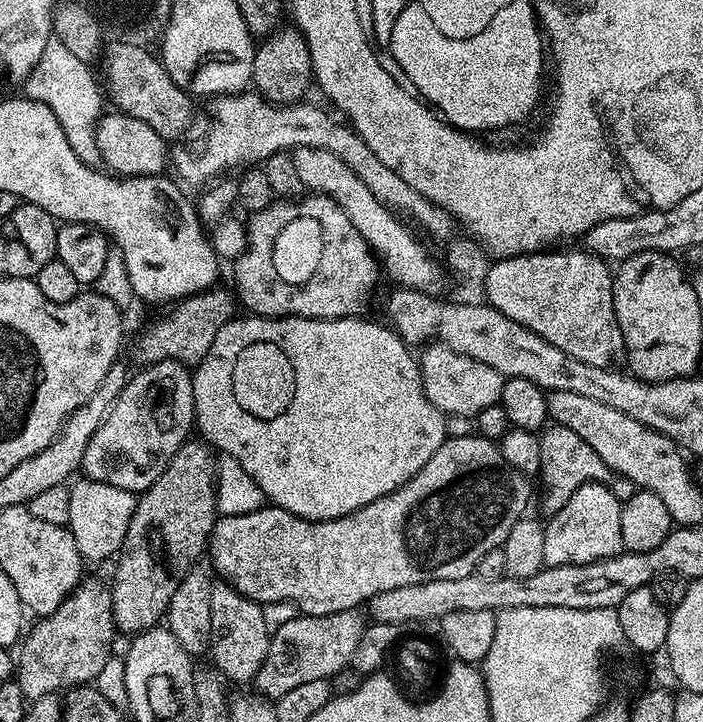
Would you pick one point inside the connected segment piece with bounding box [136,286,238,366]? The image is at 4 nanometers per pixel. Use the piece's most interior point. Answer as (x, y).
(186, 335)

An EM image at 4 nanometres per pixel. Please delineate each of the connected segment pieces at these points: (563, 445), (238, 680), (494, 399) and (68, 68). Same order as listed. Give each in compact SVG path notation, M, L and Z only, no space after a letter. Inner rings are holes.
M561 424L547 425L539 435L541 447L540 470L538 473L538 481L540 480L540 488L538 484L538 495L536 503L543 517L551 518L558 510L562 510L566 502L570 500L575 490L586 483L609 483L613 479L614 474L609 467L602 462L602 458L591 449L589 445L574 430L569 430Z
M227 582L213 583L210 594L210 634L212 635L210 657L212 656L213 660L211 663L223 679L228 682L233 680L236 684L244 684L247 680L248 683L255 681L258 670L262 670L262 662L266 662L270 639L263 607L257 604L255 600L246 598L238 589L233 588Z
M435 342L429 343L421 352L424 353L419 353L418 363L424 393L428 401L439 412L443 412L445 417L462 415L475 418L482 410L486 410L486 406L499 404L505 377L500 376L498 370L486 366L486 362L474 362L474 358L466 358L466 354L458 354L454 350Z
M55 38L49 40L48 45L42 50L42 56L38 58L38 66L29 74L22 88L26 90L27 99L37 100L44 104L54 114L54 118L60 123L60 129L66 134L66 142L74 150L80 161L89 166L101 163L98 142L96 141L96 121L102 115L100 109L101 87L92 78L93 69L86 62L66 50L62 42Z

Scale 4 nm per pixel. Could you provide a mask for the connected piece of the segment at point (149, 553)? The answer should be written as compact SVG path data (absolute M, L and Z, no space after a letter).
M195 439L184 441L170 466L137 499L124 547L115 561L116 577L110 580L114 622L121 633L139 634L157 627L165 619L174 590L178 590L181 578L197 567L196 559L205 555L208 539L212 537L218 519L218 460L207 443Z

